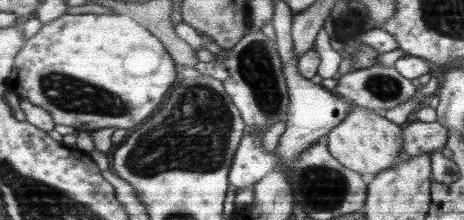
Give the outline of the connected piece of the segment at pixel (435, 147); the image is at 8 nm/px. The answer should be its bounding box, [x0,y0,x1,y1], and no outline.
[402,120,448,156]

